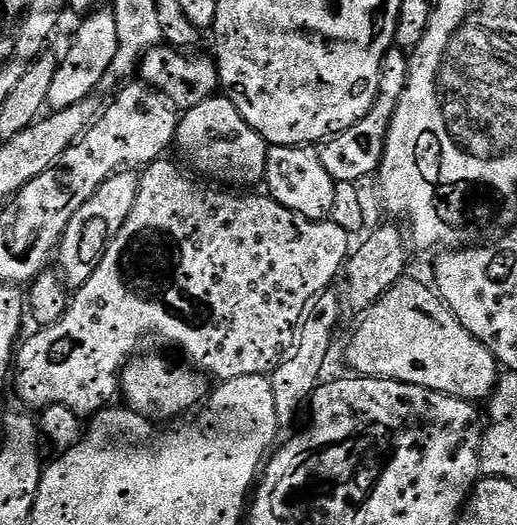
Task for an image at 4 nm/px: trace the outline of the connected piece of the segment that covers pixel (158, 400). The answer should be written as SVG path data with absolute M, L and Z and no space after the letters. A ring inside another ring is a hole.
M134 355L121 372L119 392L123 400L125 396L124 403L133 412L154 422L173 422L192 413L208 397L211 384L206 373L200 370L190 370L188 367L185 367L186 369L172 368L161 356L141 355ZM184 412L189 413L184 414Z

